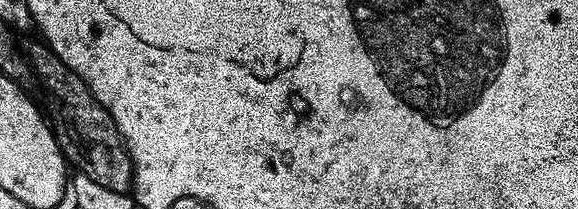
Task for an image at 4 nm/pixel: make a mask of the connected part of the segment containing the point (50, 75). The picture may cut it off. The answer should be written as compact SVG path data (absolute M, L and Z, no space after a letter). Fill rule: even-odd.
M34 37L26 43L24 40L23 47L27 52L32 74L35 79L37 75L41 82L47 119L61 151L65 154L66 164L74 172L91 177L91 181L103 185L103 189L111 189L115 193L128 192L133 186L133 162L111 113L107 113L107 109L99 105L85 82L71 69L67 69L67 65L63 65L63 61L59 61L59 57L44 46L40 38Z

